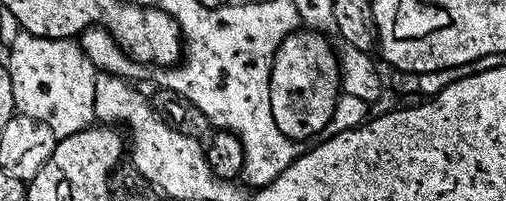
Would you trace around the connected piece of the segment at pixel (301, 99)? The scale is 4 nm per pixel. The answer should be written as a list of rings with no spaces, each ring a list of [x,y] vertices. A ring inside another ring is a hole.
[[[318,30],[291,32],[274,55],[270,71],[272,118],[276,118],[276,126],[290,140],[306,142],[317,132],[325,133],[340,99],[338,54],[335,45],[330,45],[322,36],[325,35]]]

